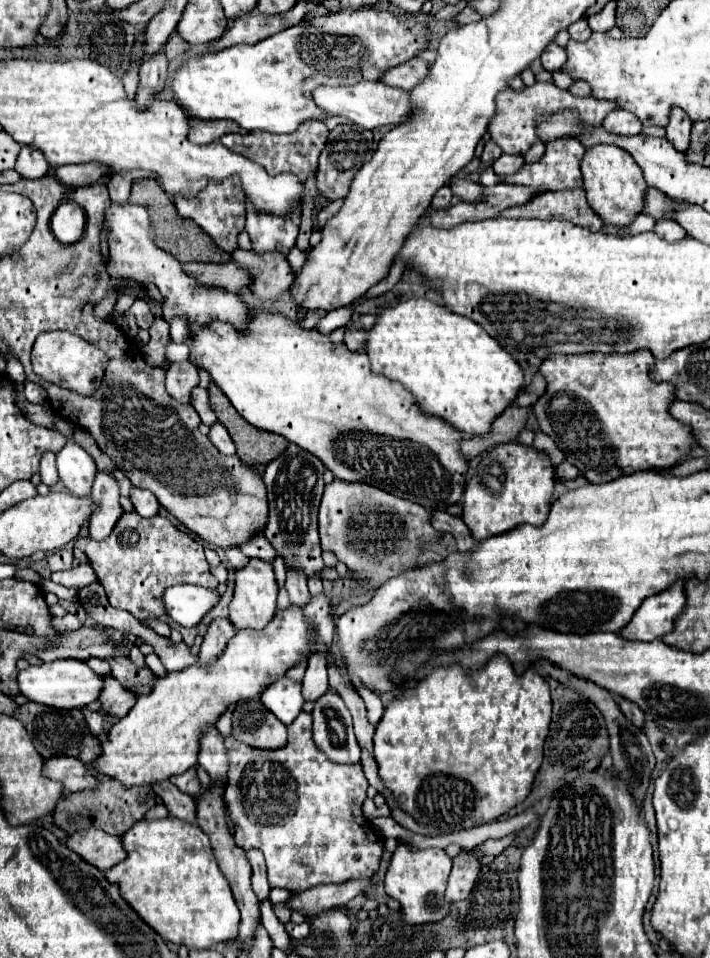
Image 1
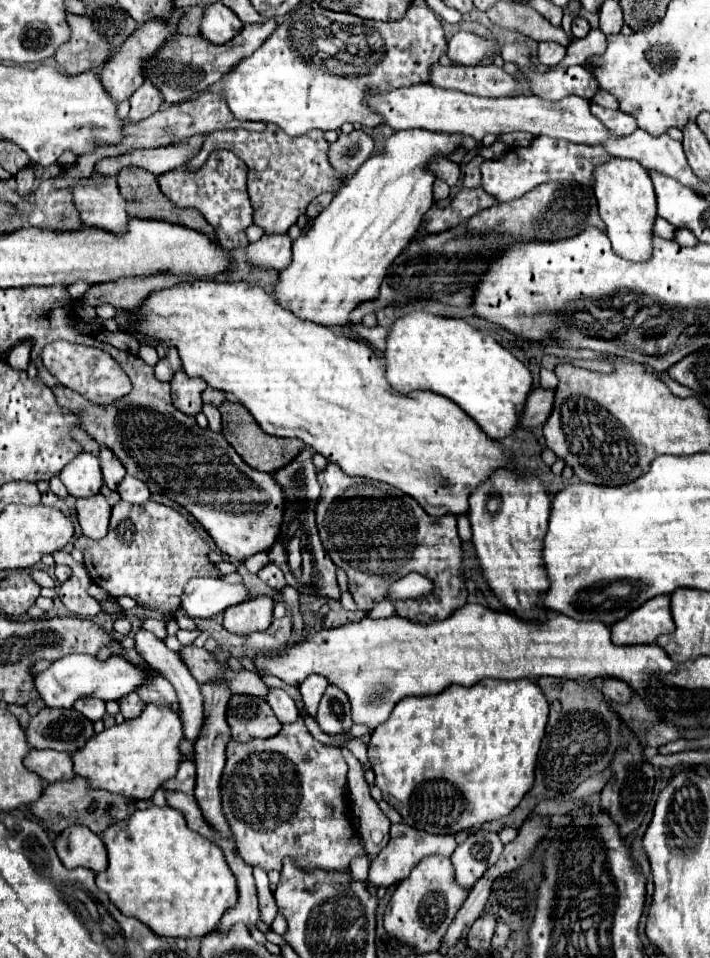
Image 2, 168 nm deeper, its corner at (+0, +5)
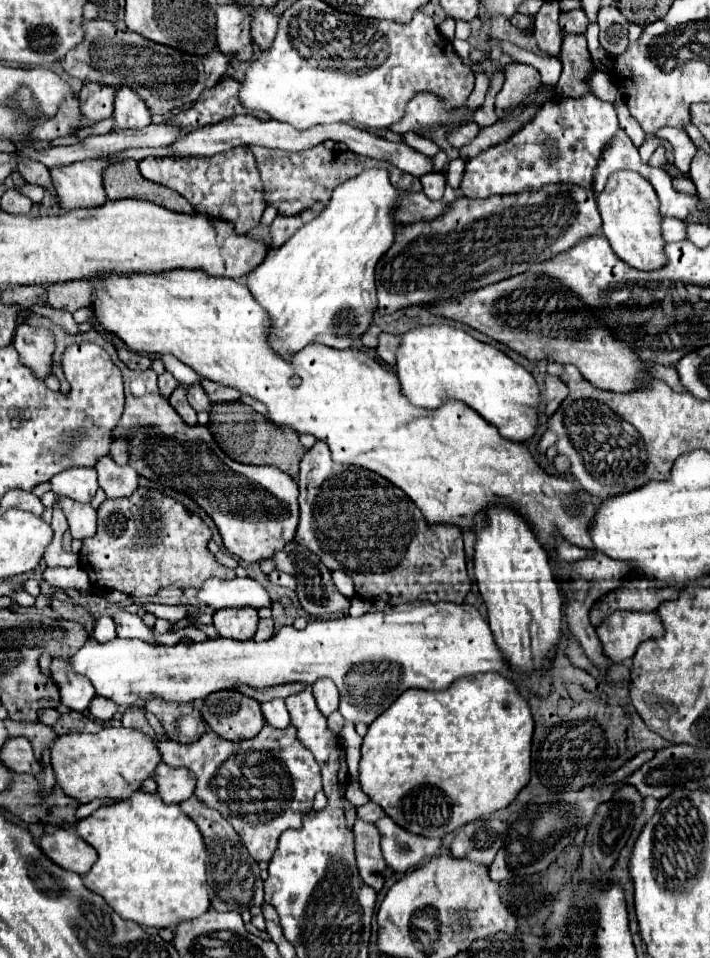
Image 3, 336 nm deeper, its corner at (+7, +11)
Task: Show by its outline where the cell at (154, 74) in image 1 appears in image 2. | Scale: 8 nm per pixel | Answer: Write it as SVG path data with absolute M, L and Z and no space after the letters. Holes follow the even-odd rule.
M145 81L129 99L129 105L131 105L129 121L139 123L139 121L151 117L153 113L157 113L161 109L161 103L163 103L163 97L161 97L159 89L151 81Z

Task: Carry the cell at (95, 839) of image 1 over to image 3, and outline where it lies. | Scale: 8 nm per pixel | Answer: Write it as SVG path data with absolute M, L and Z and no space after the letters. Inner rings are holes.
M56 829L54 833L46 833L40 839L40 847L44 853L58 863L62 869L76 871L80 875L88 873L96 863L98 855L92 845L88 845L74 829Z

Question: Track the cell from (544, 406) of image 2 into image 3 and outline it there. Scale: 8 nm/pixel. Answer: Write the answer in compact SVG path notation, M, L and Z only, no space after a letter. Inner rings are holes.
M548 375L544 383L546 383L546 411L548 415L552 415L558 409L558 405L566 399L568 387L558 377L552 375Z

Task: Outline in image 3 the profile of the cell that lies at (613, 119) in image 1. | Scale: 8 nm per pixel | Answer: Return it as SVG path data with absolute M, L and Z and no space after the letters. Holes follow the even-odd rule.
M554 95L544 103L534 121L510 139L466 161L462 191L466 197L484 199L490 195L538 189L548 183L570 183L592 189L594 171L602 159L600 155L618 131L620 125L612 103L604 103L594 95L584 95L582 99Z

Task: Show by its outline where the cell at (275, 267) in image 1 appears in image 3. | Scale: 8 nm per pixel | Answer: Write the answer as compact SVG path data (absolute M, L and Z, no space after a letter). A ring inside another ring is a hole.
M278 215L272 225L270 225L270 247L272 249L278 249L284 245L284 241L298 229L302 227L302 221L298 215L292 215L292 217L282 217Z

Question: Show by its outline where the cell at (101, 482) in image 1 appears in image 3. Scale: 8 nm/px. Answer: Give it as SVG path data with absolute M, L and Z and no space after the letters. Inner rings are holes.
M60 497L58 503L66 513L68 529L74 539L86 539L96 533L96 509L90 503L76 503L66 497Z

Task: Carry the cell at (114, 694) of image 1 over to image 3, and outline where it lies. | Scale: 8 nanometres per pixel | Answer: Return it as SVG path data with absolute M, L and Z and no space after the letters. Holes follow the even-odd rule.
M132 705L126 713L122 713L122 725L124 725L124 727L136 727L136 729L148 733L150 737L154 737L154 731L152 731L152 727L148 725L148 719L146 719L144 711L142 711L138 705Z

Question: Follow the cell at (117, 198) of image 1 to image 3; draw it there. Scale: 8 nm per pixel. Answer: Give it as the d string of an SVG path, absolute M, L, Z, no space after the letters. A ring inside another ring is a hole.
M322 143L318 147L310 147L310 149L298 151L298 153L286 153L286 151L278 151L278 149L266 149L266 147L250 147L250 151L256 157L266 205L276 207L280 215L298 215L300 211L308 209L314 201L328 203L328 199L332 195L332 187L340 185L342 181L346 181L374 165L386 167L390 171L390 179L394 185L408 187L408 189L414 187L414 191L422 191L420 179L416 179L404 171L398 171L396 167L392 167L388 163L380 163L380 161L356 155L352 151L330 151Z

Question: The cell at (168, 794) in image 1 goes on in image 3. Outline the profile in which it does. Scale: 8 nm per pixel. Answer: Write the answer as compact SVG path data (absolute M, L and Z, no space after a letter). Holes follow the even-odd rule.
M190 797L184 803L180 803L180 809L196 821L198 829L204 835L204 845L206 845L206 863L208 863L208 883L212 887L210 891L210 901L216 911L242 911L246 905L244 903L226 903L226 901L254 901L254 875L250 871L258 869L258 863L248 855L244 849L240 837L236 835L234 827L212 807L206 807L200 803L200 799Z

